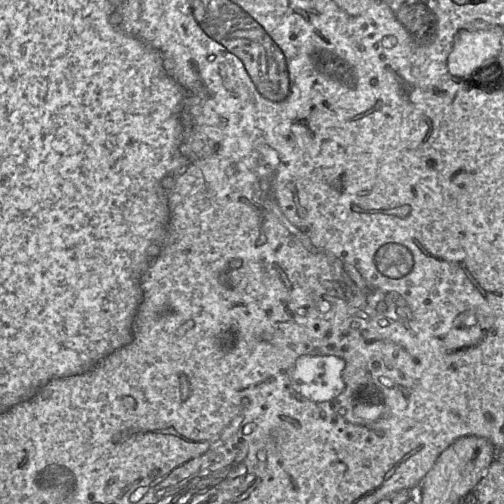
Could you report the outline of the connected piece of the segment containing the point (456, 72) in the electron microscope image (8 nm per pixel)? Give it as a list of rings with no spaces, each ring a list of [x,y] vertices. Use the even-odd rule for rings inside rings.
[[[461,30],[447,59],[448,70],[457,78],[471,80],[492,62],[495,64],[499,52],[500,41],[496,32]]]

